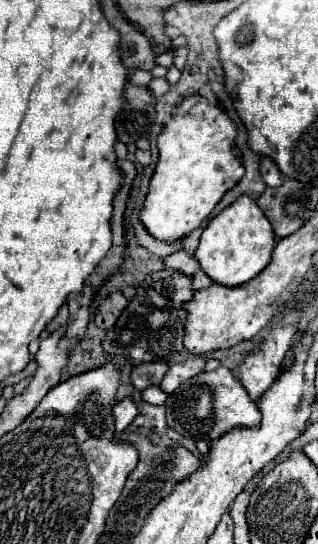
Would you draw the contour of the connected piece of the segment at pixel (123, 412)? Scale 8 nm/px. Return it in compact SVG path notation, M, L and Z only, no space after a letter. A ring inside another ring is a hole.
M122 399L112 407L114 415L114 437L118 437L136 417L136 403L132 399Z

